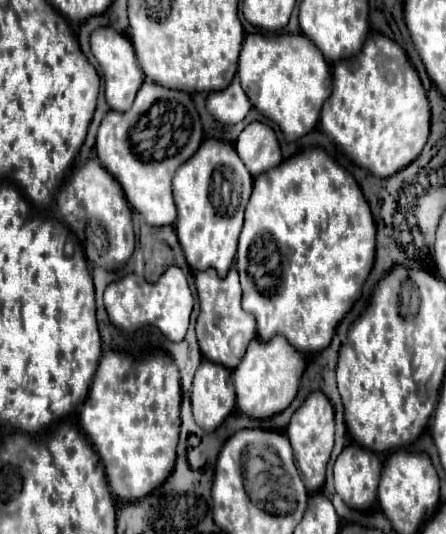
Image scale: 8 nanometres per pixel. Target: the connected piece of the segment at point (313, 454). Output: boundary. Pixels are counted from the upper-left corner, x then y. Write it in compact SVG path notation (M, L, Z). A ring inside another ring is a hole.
M313 391L305 399L305 403L293 413L293 417L285 429L285 433L291 441L291 447L293 447L293 457L297 461L299 473L301 473L309 493L321 491L321 487L325 483L325 467L327 467L331 449L333 449L333 429L335 429L333 405L321 391Z

